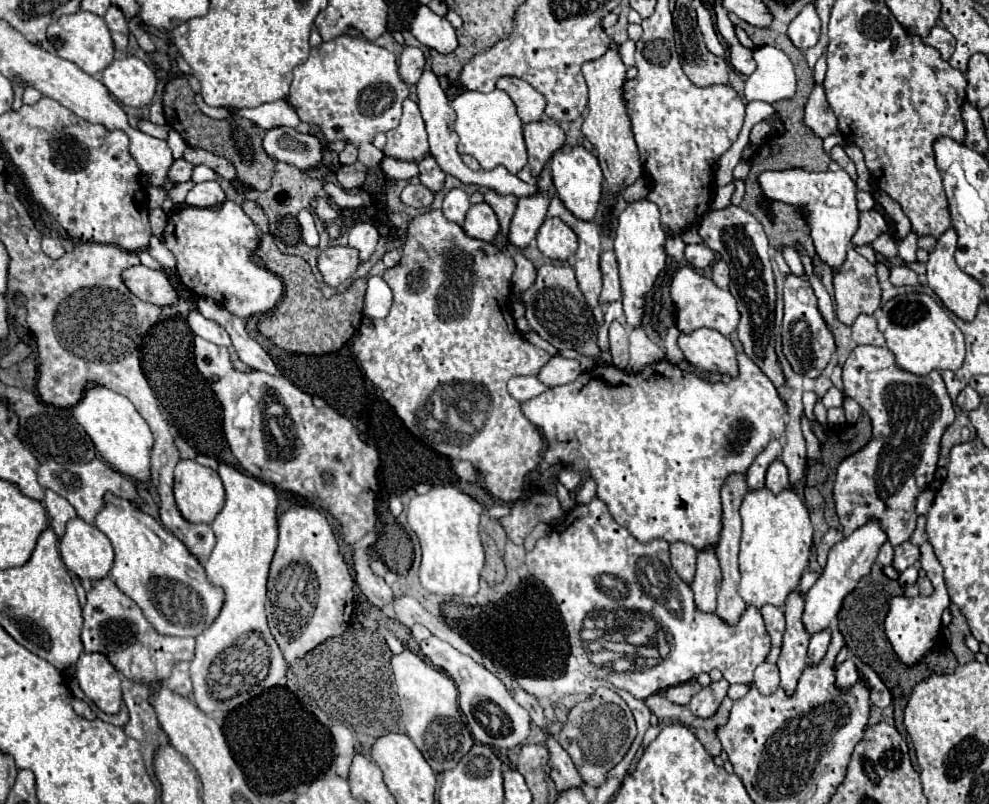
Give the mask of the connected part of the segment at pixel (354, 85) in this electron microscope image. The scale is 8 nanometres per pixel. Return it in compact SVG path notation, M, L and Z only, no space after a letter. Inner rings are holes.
M338 36L310 50L306 62L294 68L288 102L302 122L320 126L326 140L348 140L358 148L358 160L372 168L382 162L382 150L370 146L378 132L394 130L402 116L402 102L408 98L408 84L398 74L392 52L354 36Z

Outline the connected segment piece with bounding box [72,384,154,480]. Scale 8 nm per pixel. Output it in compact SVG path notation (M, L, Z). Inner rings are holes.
M100 384L92 386L84 390L82 400L72 408L72 416L86 430L96 450L112 468L116 468L120 474L126 474L134 480L150 478L150 452L154 444L152 432L126 396Z

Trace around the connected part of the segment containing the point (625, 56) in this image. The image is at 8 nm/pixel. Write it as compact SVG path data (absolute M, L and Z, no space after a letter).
M626 40L620 46L620 58L622 58L622 62L624 62L626 68L632 68L634 66L634 48L636 48L636 42L634 40Z

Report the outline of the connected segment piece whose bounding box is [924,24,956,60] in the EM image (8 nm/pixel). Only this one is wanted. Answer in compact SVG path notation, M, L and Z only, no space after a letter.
M936 24L930 32L930 36L924 38L924 44L936 48L942 56L942 60L950 60L950 56L954 54L954 46L956 46L956 38L940 24Z

